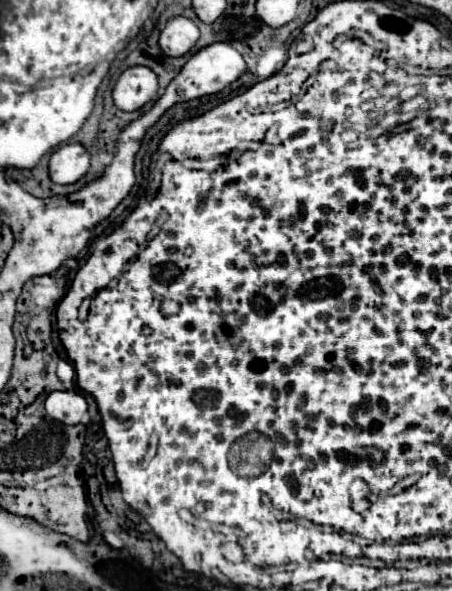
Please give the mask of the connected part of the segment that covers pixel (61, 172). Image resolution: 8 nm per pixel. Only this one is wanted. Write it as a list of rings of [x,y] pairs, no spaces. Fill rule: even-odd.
[[[71,143],[53,151],[49,159],[49,177],[53,183],[69,185],[79,181],[89,169],[89,153],[83,145]]]

